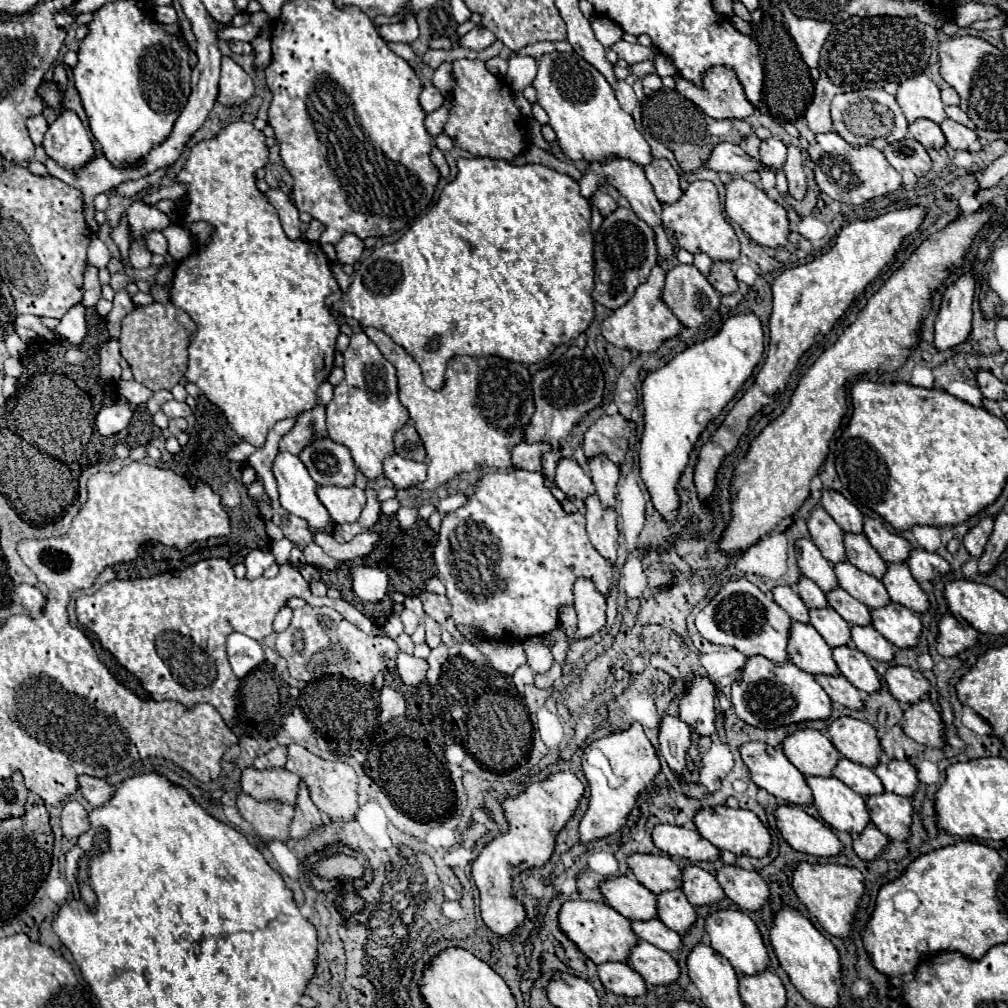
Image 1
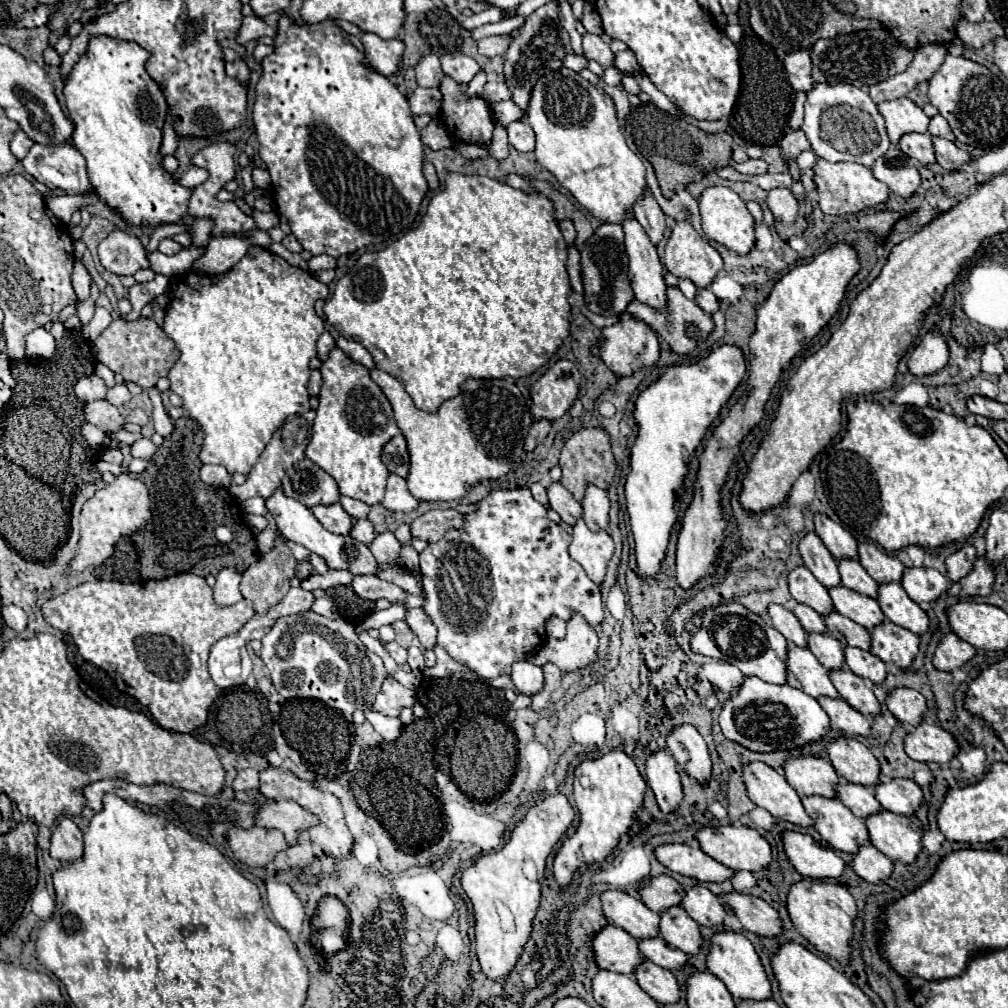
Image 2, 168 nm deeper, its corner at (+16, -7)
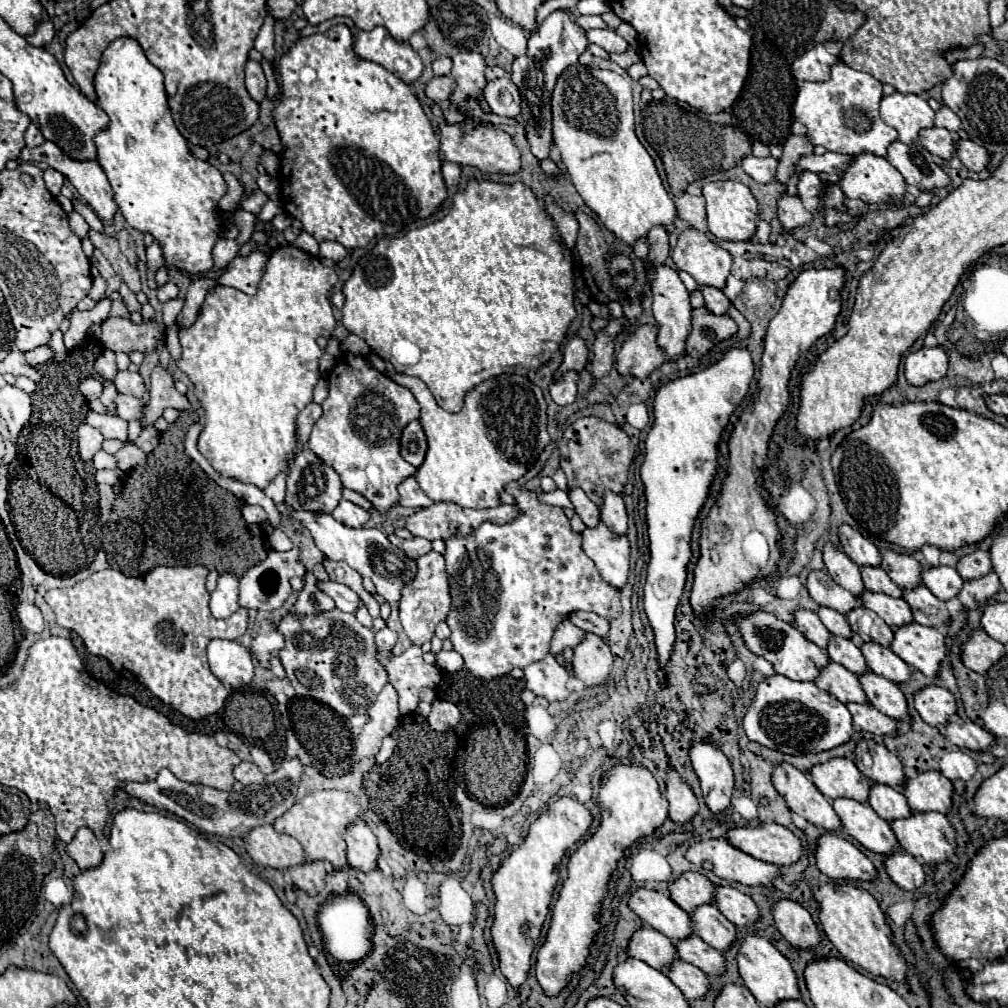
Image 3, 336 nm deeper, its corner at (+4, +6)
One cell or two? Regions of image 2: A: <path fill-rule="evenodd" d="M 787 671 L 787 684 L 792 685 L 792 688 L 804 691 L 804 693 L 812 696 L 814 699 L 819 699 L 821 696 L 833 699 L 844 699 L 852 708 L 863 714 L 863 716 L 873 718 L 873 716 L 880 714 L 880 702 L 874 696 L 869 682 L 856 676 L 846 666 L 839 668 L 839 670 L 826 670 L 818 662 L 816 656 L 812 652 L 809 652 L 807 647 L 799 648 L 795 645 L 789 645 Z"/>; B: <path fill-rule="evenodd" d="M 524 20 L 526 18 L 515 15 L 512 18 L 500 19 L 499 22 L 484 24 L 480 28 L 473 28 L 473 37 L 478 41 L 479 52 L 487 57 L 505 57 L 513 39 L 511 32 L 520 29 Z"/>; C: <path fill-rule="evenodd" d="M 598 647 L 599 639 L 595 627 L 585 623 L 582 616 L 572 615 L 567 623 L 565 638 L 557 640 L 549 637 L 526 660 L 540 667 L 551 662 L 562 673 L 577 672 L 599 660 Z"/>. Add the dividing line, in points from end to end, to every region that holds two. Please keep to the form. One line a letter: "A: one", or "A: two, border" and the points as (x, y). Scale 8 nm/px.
A: two, border (829, 671), (829, 679), (841, 698)
B: two, border (510, 33), (492, 34), (482, 37), (478, 41)
C: one

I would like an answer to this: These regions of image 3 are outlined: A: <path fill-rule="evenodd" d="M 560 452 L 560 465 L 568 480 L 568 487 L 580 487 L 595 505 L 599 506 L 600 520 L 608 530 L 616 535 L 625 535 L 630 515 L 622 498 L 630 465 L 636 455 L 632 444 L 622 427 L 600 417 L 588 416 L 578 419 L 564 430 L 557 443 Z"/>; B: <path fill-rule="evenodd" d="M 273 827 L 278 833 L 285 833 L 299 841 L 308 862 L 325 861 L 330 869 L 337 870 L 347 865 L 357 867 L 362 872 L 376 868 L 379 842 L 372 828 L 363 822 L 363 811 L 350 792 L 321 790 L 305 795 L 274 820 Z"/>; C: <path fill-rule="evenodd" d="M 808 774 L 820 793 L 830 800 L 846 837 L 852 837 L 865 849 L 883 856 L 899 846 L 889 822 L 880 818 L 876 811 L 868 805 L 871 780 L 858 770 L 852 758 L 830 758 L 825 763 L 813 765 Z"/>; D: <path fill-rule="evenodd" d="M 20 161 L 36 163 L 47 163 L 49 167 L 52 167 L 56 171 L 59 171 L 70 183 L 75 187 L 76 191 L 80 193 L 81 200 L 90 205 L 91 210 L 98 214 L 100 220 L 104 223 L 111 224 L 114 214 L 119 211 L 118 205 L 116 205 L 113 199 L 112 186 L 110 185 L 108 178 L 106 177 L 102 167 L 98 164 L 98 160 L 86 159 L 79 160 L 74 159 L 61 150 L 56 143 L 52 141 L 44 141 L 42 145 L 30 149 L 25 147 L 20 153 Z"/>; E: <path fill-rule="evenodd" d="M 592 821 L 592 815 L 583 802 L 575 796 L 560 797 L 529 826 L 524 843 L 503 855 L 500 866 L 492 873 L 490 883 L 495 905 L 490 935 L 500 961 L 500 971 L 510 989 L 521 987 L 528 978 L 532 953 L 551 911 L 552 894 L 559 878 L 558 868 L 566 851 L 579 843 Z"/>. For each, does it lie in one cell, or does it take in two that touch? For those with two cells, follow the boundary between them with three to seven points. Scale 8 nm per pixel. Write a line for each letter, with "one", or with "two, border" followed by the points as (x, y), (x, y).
A: two, border (621, 494), (607, 489), (602, 494), (600, 506)
B: two, border (362, 820), (355, 819), (342, 832), (346, 846), (345, 857), (348, 864)
C: two, border (830, 801), (833, 798), (845, 796), (866, 802)
D: one
E: one

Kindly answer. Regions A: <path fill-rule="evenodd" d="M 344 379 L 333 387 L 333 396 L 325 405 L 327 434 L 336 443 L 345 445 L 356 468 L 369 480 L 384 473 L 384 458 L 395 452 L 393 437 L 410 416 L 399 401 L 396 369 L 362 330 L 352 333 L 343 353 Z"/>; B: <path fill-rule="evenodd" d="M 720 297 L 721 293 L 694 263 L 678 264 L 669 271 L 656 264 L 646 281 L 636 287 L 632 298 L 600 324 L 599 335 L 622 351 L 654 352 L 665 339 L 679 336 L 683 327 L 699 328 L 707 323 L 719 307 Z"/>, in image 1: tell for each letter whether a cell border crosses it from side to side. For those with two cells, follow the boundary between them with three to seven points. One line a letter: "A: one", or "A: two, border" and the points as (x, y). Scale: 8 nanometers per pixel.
A: one
B: two, border (667, 271), (661, 299), (684, 326)

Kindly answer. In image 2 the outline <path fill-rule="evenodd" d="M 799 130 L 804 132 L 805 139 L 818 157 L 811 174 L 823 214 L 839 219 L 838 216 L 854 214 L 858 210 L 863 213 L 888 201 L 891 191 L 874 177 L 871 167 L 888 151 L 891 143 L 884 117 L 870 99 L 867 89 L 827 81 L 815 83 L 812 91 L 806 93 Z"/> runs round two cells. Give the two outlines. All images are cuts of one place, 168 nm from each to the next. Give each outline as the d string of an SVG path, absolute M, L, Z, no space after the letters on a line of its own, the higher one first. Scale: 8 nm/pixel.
M815 83L812 91L806 93L799 130L804 132L816 157L832 163L856 162L871 168L891 145L877 104L872 102L867 89L862 90L852 84Z
M818 158L811 174L816 184L819 208L823 214L831 215L835 219L839 219L838 216L854 214L858 210L863 213L866 209L885 203L891 195L888 186L874 177L871 168L856 162L832 163Z

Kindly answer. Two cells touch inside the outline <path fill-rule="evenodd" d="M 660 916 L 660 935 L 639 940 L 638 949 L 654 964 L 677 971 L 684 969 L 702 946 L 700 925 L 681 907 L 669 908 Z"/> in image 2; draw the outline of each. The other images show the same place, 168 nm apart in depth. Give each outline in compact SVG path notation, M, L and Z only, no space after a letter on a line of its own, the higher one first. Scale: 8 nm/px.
M681 907L669 908L660 916L660 937L670 946L679 948L689 956L698 954L702 946L700 925Z
M660 935L656 936L656 938L639 940L638 949L647 960L670 971L684 969L691 958L686 952L670 946Z

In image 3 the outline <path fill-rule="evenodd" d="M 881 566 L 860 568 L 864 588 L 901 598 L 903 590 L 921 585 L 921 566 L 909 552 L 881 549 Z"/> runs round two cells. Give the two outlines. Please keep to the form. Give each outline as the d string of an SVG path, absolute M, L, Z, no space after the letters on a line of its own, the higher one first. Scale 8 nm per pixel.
M881 549L881 566L902 590L921 585L921 566L909 552Z
M865 566L860 568L864 588L875 593L884 593L891 597L901 598L903 590L892 582L890 576L882 566Z

